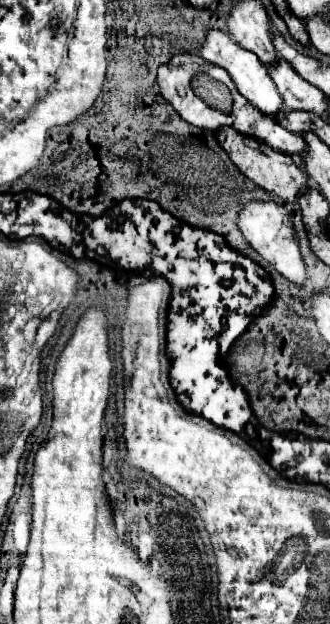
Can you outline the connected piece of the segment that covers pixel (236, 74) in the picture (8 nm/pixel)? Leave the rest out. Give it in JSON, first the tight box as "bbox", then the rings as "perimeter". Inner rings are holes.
{"bbox":[200,30,286,118],"perimeter":[[[210,30],[208,36],[206,36],[206,40],[204,40],[204,44],[202,44],[202,48],[200,48],[200,56],[206,62],[224,68],[230,74],[230,78],[234,80],[238,92],[252,106],[256,106],[258,110],[262,110],[264,114],[268,114],[268,116],[274,118],[274,116],[278,116],[280,112],[286,110],[286,106],[282,102],[282,96],[278,96],[278,90],[274,86],[274,80],[270,78],[270,72],[264,68],[264,64],[258,60],[258,56],[252,54],[252,52],[248,52],[248,50],[244,50],[244,48],[240,48],[236,42],[232,42],[228,38],[228,34],[224,34],[220,30]]]}

